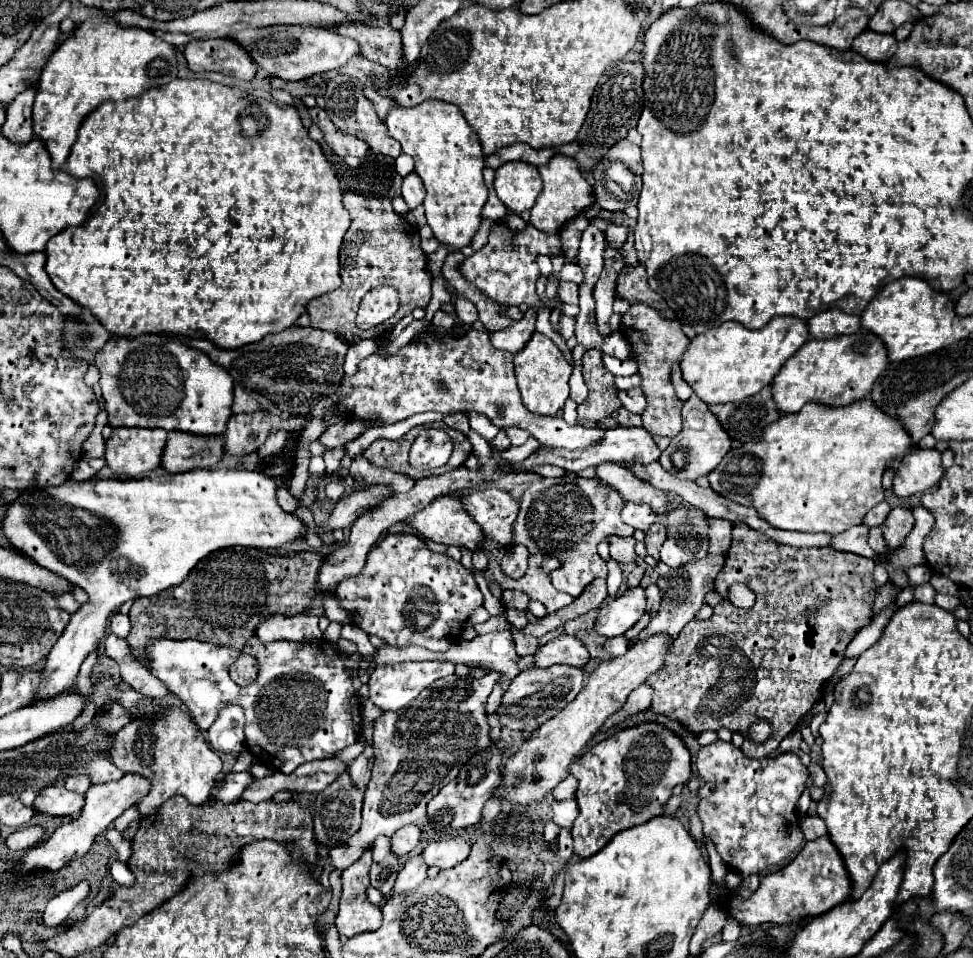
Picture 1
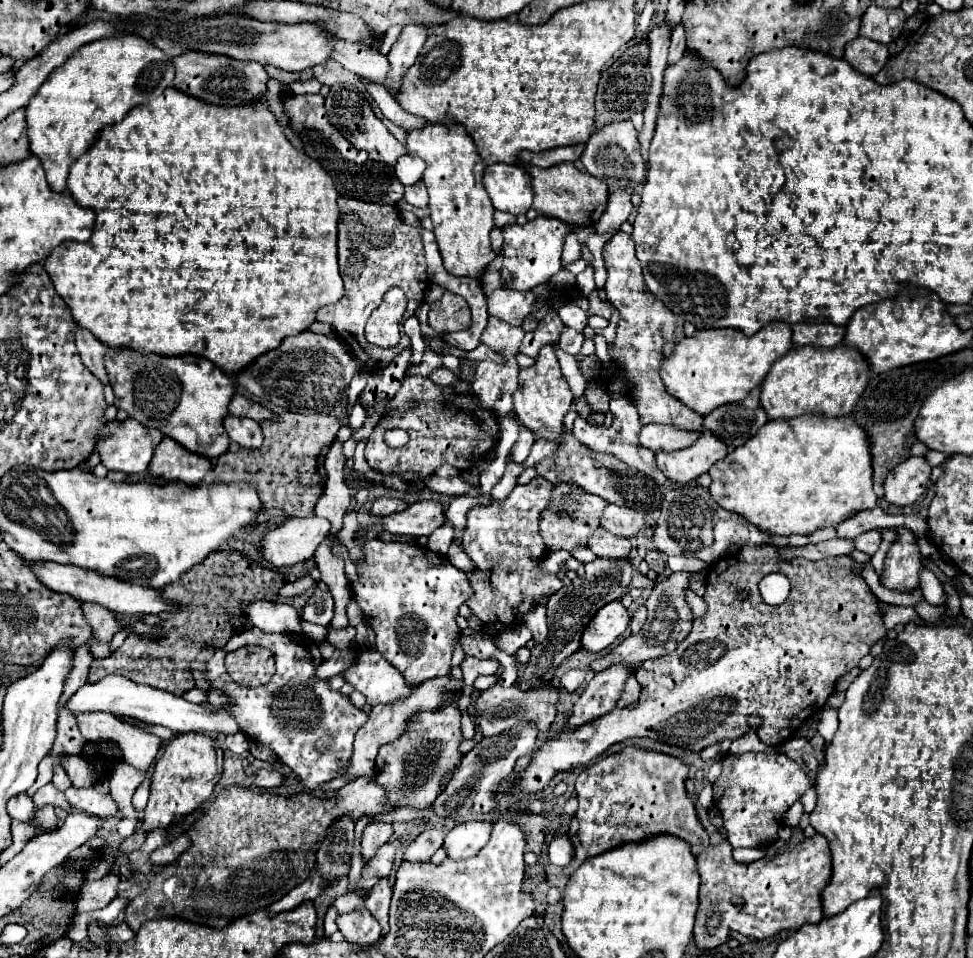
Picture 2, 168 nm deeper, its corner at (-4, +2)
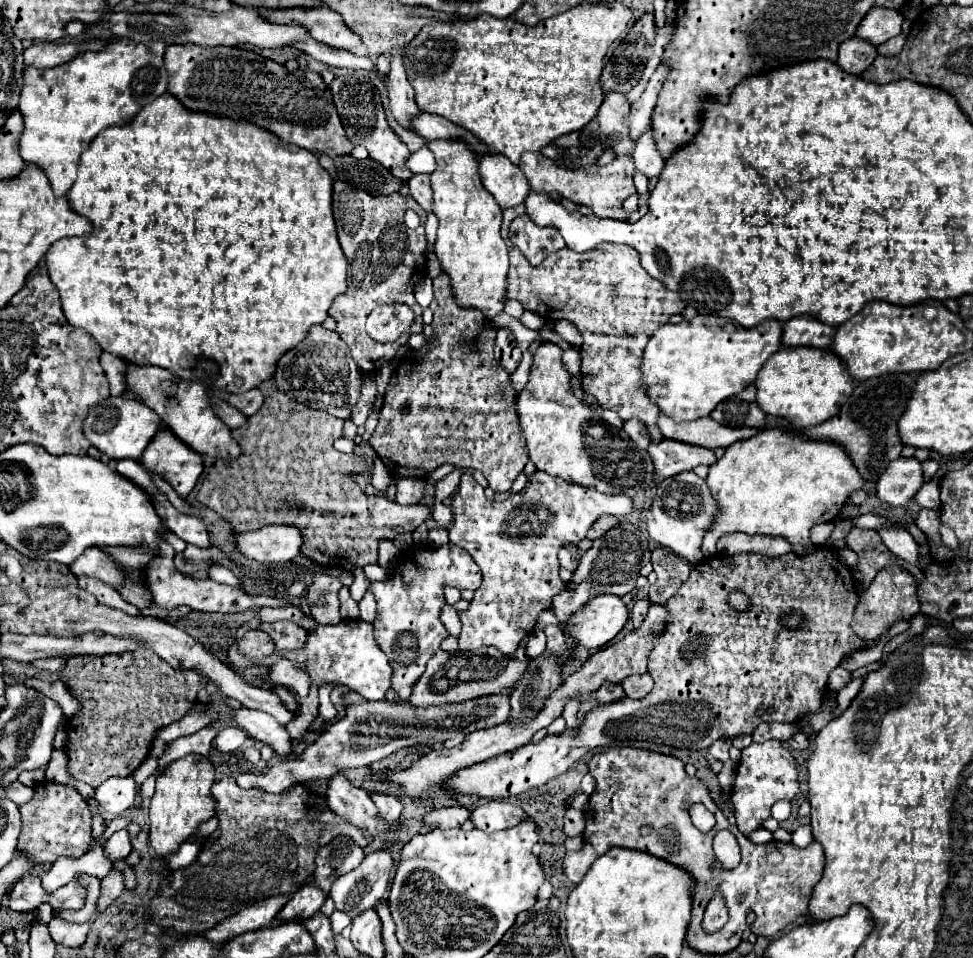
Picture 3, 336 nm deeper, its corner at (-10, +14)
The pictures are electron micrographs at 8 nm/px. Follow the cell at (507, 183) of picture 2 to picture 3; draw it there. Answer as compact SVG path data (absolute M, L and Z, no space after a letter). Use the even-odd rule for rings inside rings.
M501 153L483 155L479 159L479 173L485 189L497 199L501 209L521 205L529 195L531 187L525 173Z

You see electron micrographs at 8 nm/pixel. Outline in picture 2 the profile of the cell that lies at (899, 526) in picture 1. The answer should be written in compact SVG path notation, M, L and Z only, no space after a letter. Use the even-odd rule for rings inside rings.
M899 529L899 541L891 545L883 573L879 575L879 583L893 591L913 591L919 585L919 569L921 565L921 553L915 545L915 535L907 529Z

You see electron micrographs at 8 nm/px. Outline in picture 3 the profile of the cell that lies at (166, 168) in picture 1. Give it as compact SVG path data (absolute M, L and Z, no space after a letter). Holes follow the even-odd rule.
M163 93L145 105L131 123L101 131L81 153L79 177L67 197L71 209L79 211L95 227L89 237L65 237L55 241L45 255L49 277L61 295L63 313L71 325L85 329L101 349L137 365L159 365L183 379L191 379L195 359L209 357L221 367L219 379L211 381L213 389L245 393L271 377L279 355L301 343L311 325L323 323L331 301L347 289L347 259L343 257L337 239L331 207L333 177L319 165L317 157L307 149L283 143L275 133L261 129L251 121L235 121L229 117L191 111L171 93Z

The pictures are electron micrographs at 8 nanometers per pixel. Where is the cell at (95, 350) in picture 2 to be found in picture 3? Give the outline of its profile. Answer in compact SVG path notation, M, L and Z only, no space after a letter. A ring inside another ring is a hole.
M101 351L101 365L105 369L105 375L111 385L111 395L113 397L121 396L121 393L127 389L125 385L125 361L121 357L115 357L113 353Z

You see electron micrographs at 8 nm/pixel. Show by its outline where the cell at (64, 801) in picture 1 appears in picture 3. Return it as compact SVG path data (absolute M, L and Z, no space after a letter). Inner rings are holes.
M111 777L95 789L95 801L111 815L121 815L133 807L137 797L137 783L129 777Z

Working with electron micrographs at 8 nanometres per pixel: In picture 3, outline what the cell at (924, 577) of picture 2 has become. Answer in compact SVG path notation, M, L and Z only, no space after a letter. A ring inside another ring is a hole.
M885 525L879 529L879 535L883 537L883 543L891 549L893 555L901 557L903 561L921 567L921 555L919 555L919 547L915 543L915 539L911 537L909 531L893 527L893 525Z

